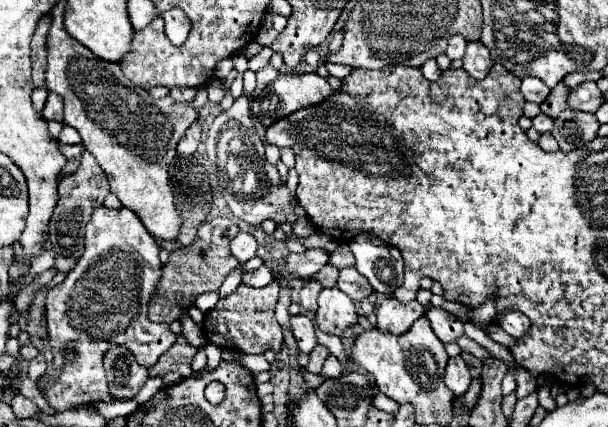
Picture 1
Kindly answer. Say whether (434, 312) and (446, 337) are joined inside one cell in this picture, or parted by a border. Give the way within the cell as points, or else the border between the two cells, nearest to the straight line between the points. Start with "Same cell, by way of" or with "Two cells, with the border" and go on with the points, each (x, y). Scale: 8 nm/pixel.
Same cell, by way of (445, 325)

